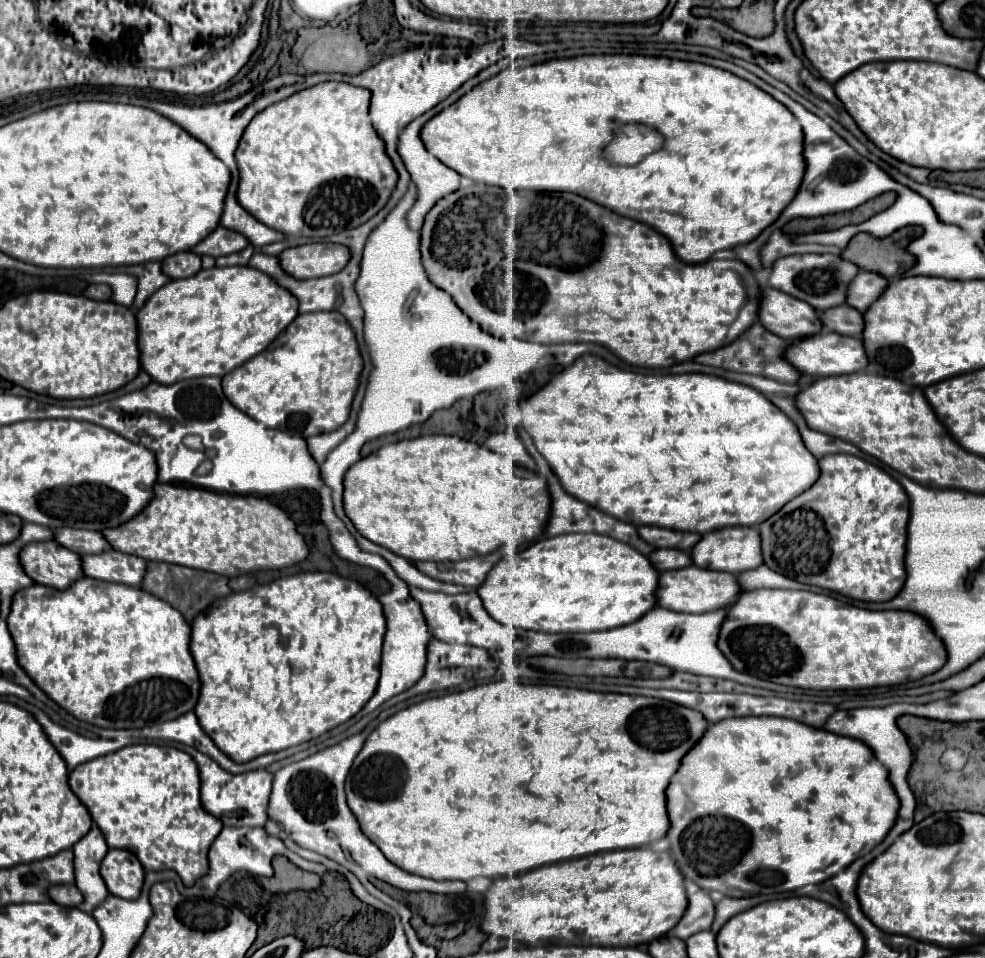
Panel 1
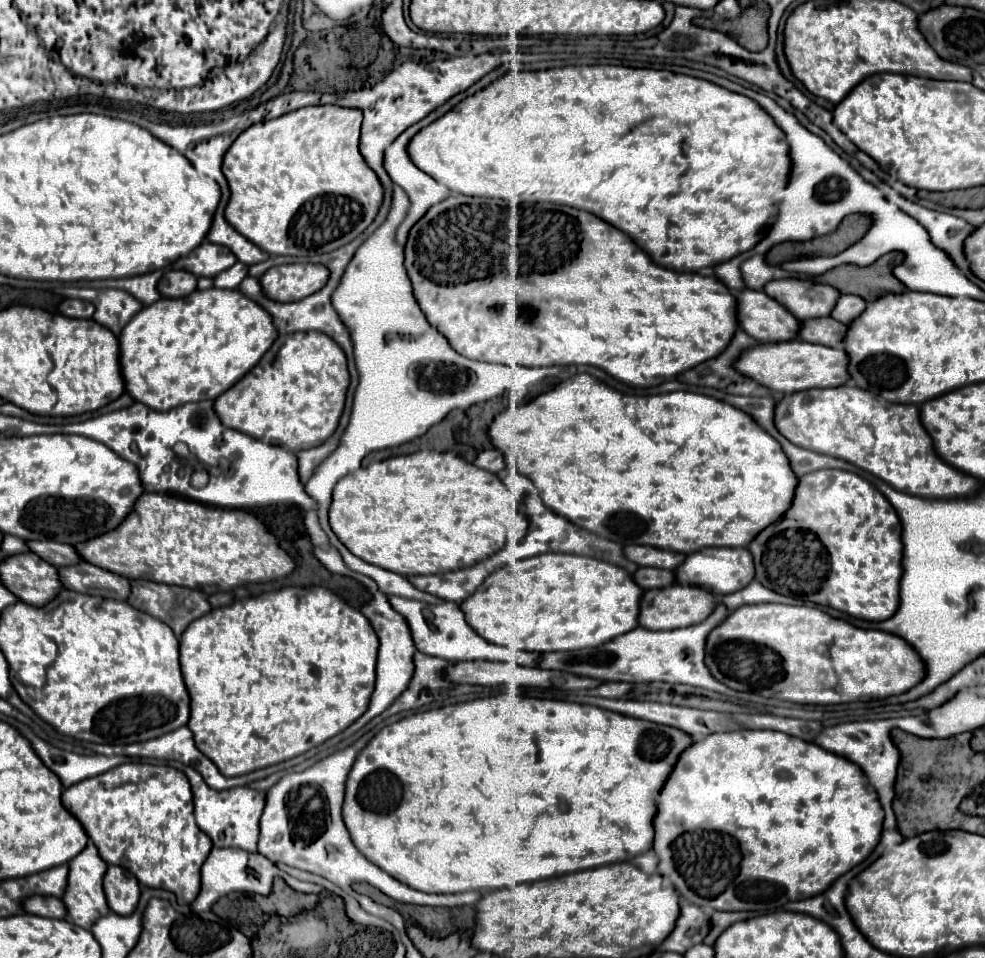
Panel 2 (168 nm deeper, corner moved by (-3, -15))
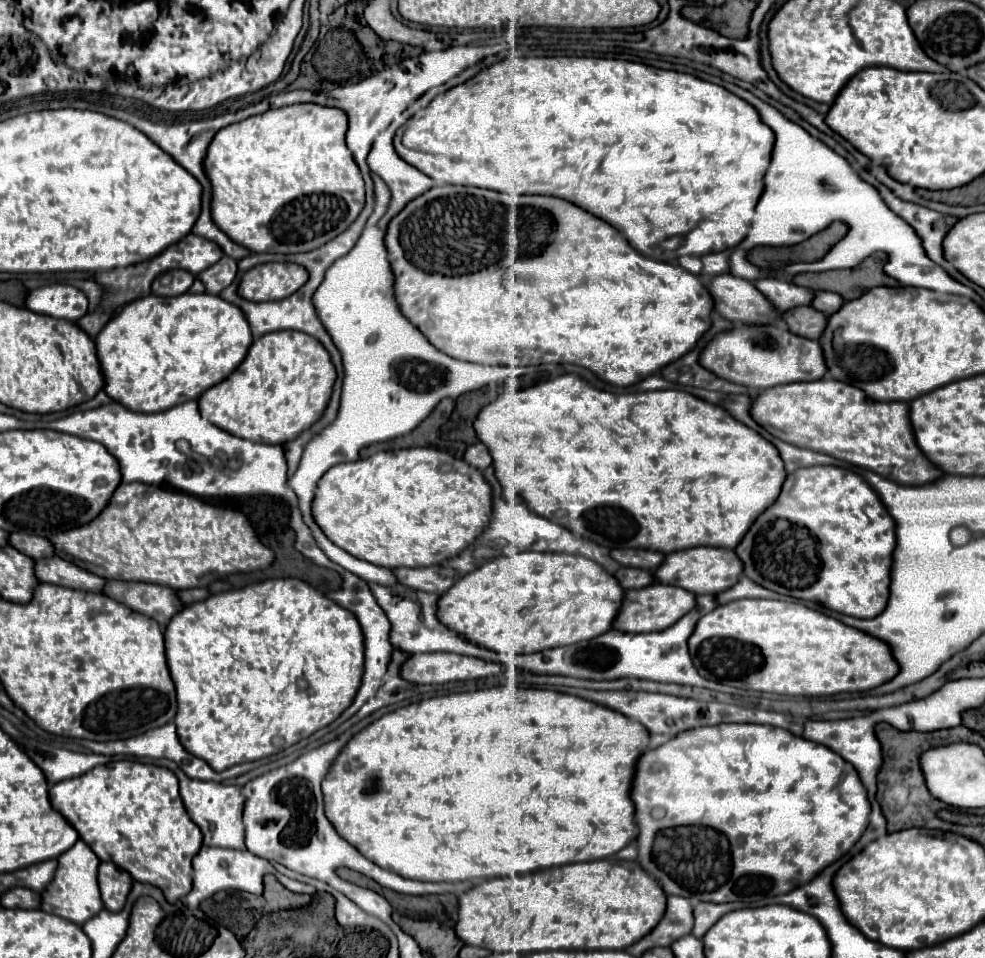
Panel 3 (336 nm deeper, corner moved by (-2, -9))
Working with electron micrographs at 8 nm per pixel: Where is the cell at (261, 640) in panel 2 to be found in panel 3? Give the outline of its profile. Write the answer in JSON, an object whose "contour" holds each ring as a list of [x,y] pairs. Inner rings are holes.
{"contour":[[[276,578],[276,580],[264,580],[258,584],[250,584],[240,590],[228,590],[220,594],[212,594],[210,598],[186,606],[182,612],[178,612],[168,628],[166,628],[166,658],[168,668],[172,674],[172,680],[176,684],[178,694],[178,714],[176,714],[176,728],[178,738],[188,752],[196,754],[198,758],[206,760],[216,772],[222,772],[226,768],[232,768],[234,764],[260,760],[272,754],[278,754],[280,750],[286,750],[288,746],[308,738],[316,730],[328,726],[334,722],[356,698],[356,692],[362,684],[364,676],[364,634],[360,628],[360,622],[354,618],[354,614],[342,606],[338,606],[334,600],[326,598],[322,592],[318,592],[314,586],[310,586],[304,580],[298,578]]]}

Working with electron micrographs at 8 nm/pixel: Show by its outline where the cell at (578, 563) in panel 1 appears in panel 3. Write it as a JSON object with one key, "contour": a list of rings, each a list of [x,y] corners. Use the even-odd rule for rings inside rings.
{"contour":[[[522,552],[510,558],[494,558],[460,578],[440,596],[438,616],[446,626],[458,630],[458,634],[464,634],[464,638],[470,638],[478,646],[508,654],[532,654],[606,634],[622,608],[622,600],[624,590],[618,580],[598,562],[590,562],[590,558],[564,552]]]}

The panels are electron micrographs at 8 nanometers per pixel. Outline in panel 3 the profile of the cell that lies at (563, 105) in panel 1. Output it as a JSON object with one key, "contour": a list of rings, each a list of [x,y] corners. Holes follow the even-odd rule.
{"contour":[[[508,56],[502,62],[496,62],[494,66],[476,74],[472,80],[438,96],[414,118],[406,120],[394,136],[394,148],[402,160],[414,164],[436,184],[464,184],[508,194],[548,194],[574,202],[576,206],[582,206],[584,210],[590,210],[598,218],[610,222],[612,226],[618,226],[618,230],[626,234],[630,246],[634,246],[634,250],[638,250],[640,254],[662,262],[674,262],[682,256],[706,256],[712,252],[722,252],[738,246],[746,238],[752,224],[754,208],[764,192],[764,170],[772,158],[774,132],[768,130],[768,126],[760,120],[760,114],[746,100],[730,94],[718,84],[700,80],[692,74],[660,70],[646,64],[614,58]]]}

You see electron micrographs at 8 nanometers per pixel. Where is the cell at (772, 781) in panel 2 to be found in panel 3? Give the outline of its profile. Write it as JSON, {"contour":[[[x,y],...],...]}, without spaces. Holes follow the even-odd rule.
{"contour":[[[718,724],[718,726],[704,726],[698,730],[686,730],[674,738],[670,738],[666,744],[648,750],[642,754],[632,786],[632,800],[636,804],[636,822],[640,828],[638,844],[640,844],[640,856],[638,864],[654,876],[666,894],[676,894],[690,898],[692,904],[696,902],[760,902],[764,898],[788,894],[796,886],[804,886],[806,882],[812,882],[826,866],[840,860],[844,854],[850,852],[850,848],[860,840],[868,826],[870,818],[870,802],[866,788],[860,782],[858,772],[850,762],[846,762],[842,756],[834,754],[830,748],[810,742],[806,738],[794,736],[792,732],[784,728],[762,724]],[[658,810],[664,810],[664,818],[658,818]]]}

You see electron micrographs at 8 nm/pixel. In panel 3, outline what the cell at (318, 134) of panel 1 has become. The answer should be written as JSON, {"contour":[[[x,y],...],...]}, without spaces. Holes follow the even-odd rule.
{"contour":[[[292,104],[222,128],[204,160],[212,180],[212,220],[252,252],[310,252],[342,234],[366,204],[366,186],[346,146],[344,110]]]}

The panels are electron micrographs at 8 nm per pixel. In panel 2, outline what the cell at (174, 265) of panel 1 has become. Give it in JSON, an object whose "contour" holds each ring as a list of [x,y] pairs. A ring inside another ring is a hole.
{"contour":[[[165,270],[163,282],[159,284],[159,294],[163,298],[183,298],[197,288],[197,278],[185,270]]]}

